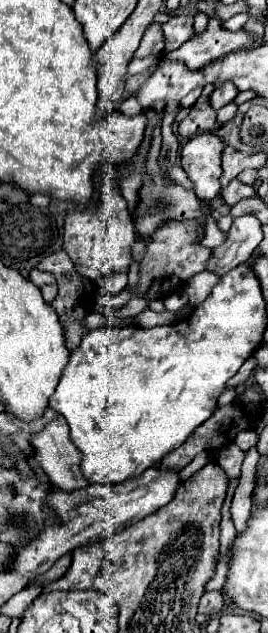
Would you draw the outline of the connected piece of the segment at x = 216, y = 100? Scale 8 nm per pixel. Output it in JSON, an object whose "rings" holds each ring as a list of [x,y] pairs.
{"rings":[[[227,82],[227,84],[223,84],[223,88],[217,88],[217,90],[211,94],[209,102],[211,102],[211,106],[213,106],[215,110],[219,110],[219,108],[231,104],[231,102],[237,98],[237,94],[239,94],[239,90],[237,90],[231,82]]]}

